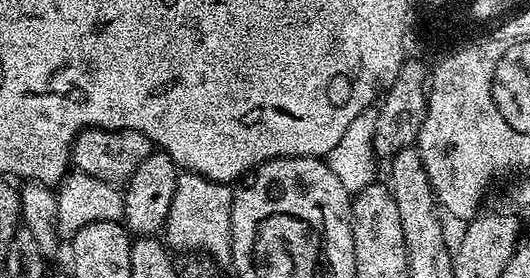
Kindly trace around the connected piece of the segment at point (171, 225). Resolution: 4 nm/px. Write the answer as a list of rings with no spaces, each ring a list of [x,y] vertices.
[[[180,172],[174,184],[174,200],[164,221],[162,238],[173,251],[199,252],[213,260],[232,256],[232,191],[231,185],[212,182],[201,174]]]

